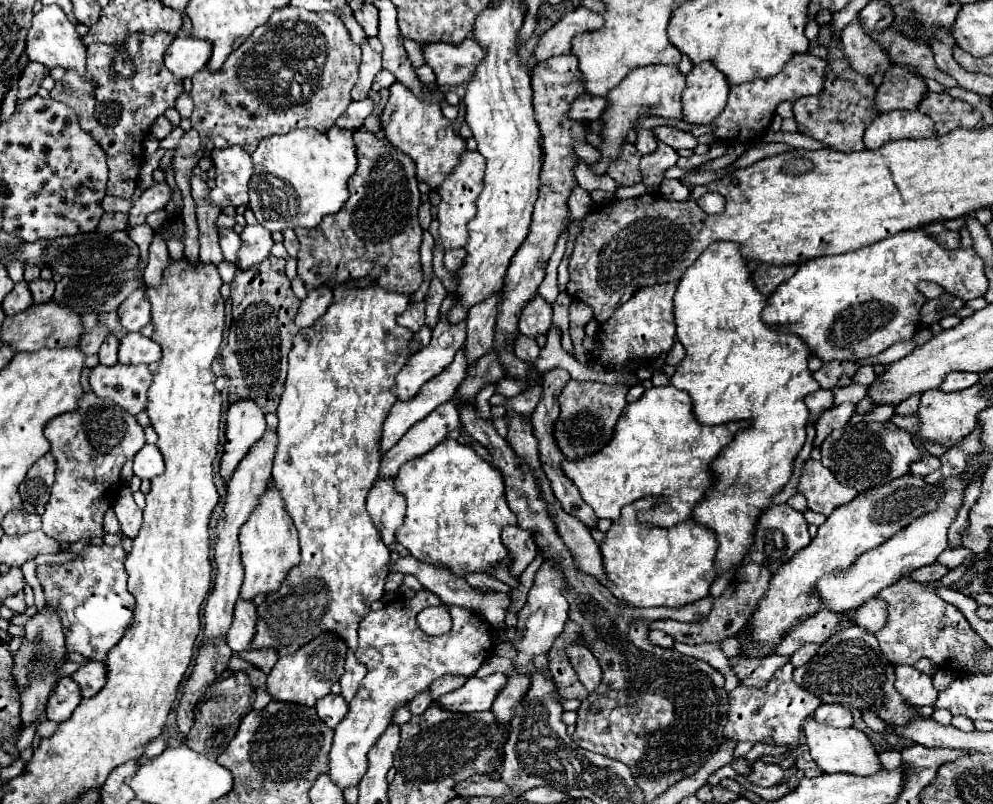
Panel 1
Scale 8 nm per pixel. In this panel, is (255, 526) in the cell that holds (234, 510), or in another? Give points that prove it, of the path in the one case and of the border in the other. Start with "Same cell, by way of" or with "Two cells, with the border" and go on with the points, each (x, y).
Two cells, with the border (239, 598), (244, 580), (239, 532), (242, 525), (246, 523), (254, 509), (260, 504), (262, 497), (268, 492), (268, 485), (271, 480)

